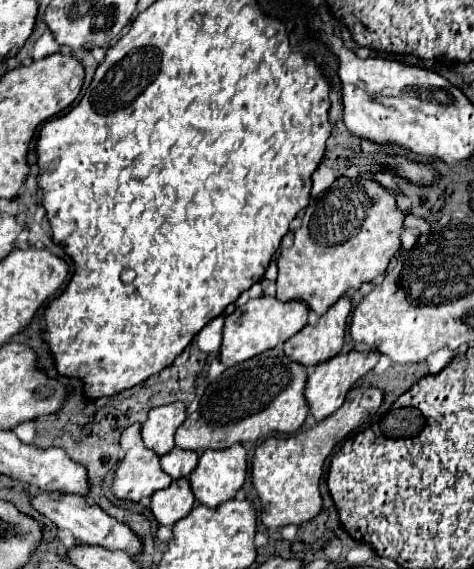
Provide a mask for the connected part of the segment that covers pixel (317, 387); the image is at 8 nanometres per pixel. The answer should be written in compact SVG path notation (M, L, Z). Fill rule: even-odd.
M350 350L348 354L336 354L326 362L320 362L316 368L312 368L310 376L308 376L308 384L306 384L306 400L310 404L310 412L314 414L316 420L322 420L326 416L330 416L332 412L336 412L346 398L346 392L350 390L350 386L360 380L368 370L372 370L376 366L380 358L380 352L372 350L372 352L360 352L360 350Z

